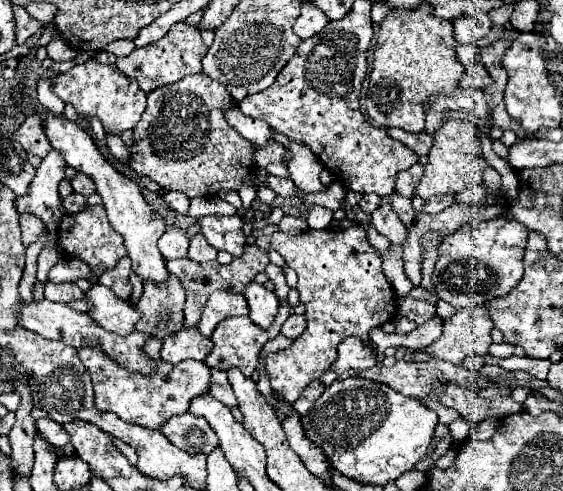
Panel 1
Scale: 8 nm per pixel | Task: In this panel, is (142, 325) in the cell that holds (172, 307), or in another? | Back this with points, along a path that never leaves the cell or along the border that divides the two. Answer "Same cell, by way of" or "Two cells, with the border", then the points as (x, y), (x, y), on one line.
Same cell, by way of (157, 318)

